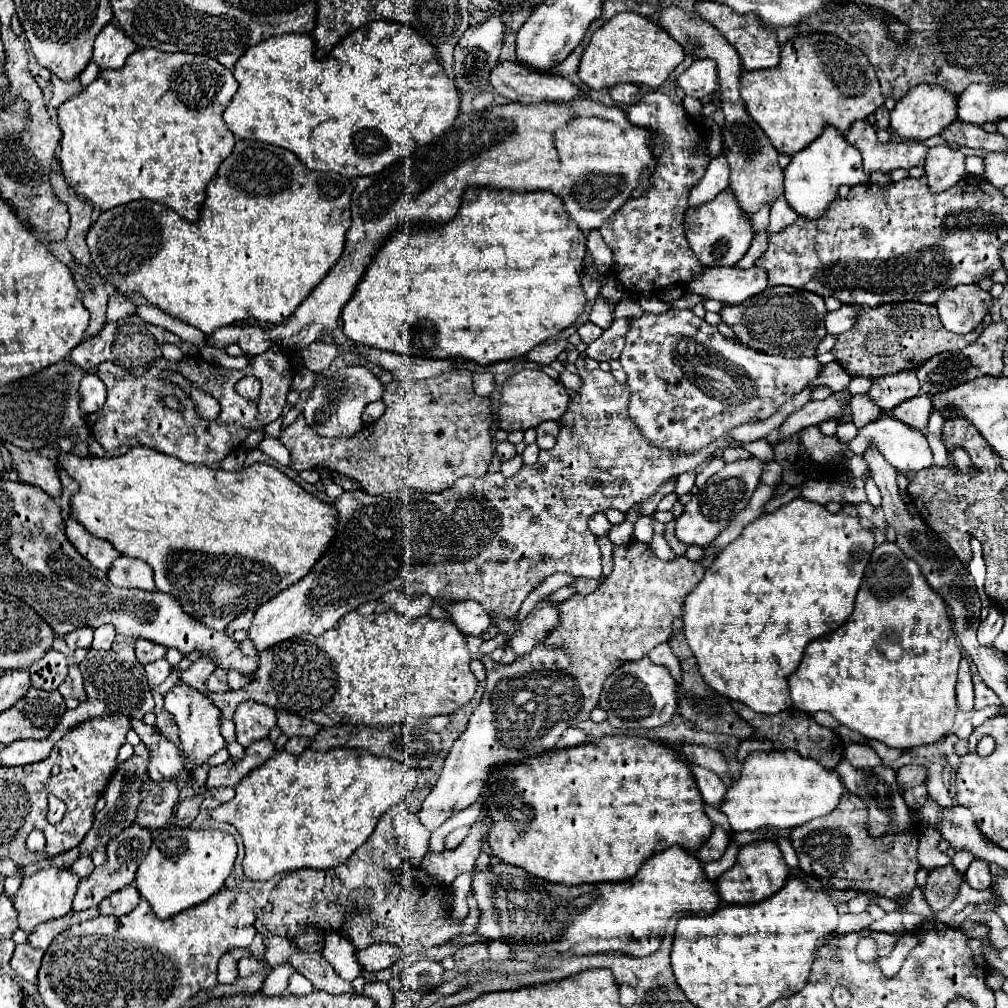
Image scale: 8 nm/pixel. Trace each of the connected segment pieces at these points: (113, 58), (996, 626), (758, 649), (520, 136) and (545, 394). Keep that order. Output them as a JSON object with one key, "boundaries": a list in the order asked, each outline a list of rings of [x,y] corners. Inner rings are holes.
{"boundaries":[[[[108,24],[102,28],[102,32],[96,36],[94,42],[94,62],[100,66],[100,70],[106,68],[122,68],[126,58],[136,50],[136,44],[122,32],[122,28]]],[[[990,606],[988,618],[978,626],[978,642],[980,642],[982,646],[992,646],[994,638],[996,638],[996,636],[1000,634],[1000,630],[1002,630],[1002,624],[1004,624],[1002,614],[1000,614],[994,606]]],[[[794,498],[792,502],[788,502],[788,504],[780,506],[778,510],[774,510],[772,514],[762,514],[758,520],[754,520],[752,524],[748,524],[742,530],[742,534],[738,536],[738,540],[734,540],[732,544],[728,544],[716,556],[716,560],[704,572],[704,578],[690,592],[690,596],[684,598],[684,604],[682,604],[684,636],[688,640],[690,650],[696,656],[700,674],[706,680],[706,684],[710,684],[722,696],[732,698],[732,700],[740,700],[746,706],[750,706],[754,712],[760,712],[760,714],[776,714],[776,712],[782,712],[782,710],[790,708],[792,702],[790,702],[790,692],[788,692],[788,676],[794,672],[794,668],[798,668],[798,664],[802,660],[802,652],[804,652],[804,648],[806,648],[806,644],[810,640],[820,638],[820,636],[832,632],[834,628],[840,628],[850,618],[850,614],[854,610],[854,598],[856,598],[858,586],[862,582],[862,574],[864,574],[864,568],[868,564],[872,548],[874,548],[874,534],[870,530],[862,528],[860,522],[858,522],[858,518],[848,516],[844,512],[830,514],[822,504],[806,502],[802,498]]],[[[590,98],[576,100],[576,102],[542,102],[542,104],[520,104],[520,102],[512,102],[512,104],[504,104],[504,106],[484,108],[484,110],[480,110],[480,112],[472,112],[472,114],[460,114],[460,116],[456,118],[454,126],[450,126],[450,128],[448,128],[442,136],[438,136],[434,142],[416,148],[408,158],[402,158],[402,160],[394,162],[392,166],[388,166],[386,170],[382,170],[382,172],[378,172],[378,174],[374,174],[374,176],[362,176],[362,178],[356,180],[356,188],[354,188],[354,194],[352,194],[352,226],[350,226],[350,230],[348,230],[348,234],[346,234],[344,252],[342,252],[340,260],[336,262],[336,268],[330,270],[330,274],[314,288],[314,292],[302,302],[302,306],[298,306],[298,310],[294,312],[294,316],[290,316],[288,322],[284,322],[284,324],[280,324],[280,326],[274,326],[272,330],[260,330],[260,328],[256,328],[256,326],[244,326],[244,328],[240,328],[240,326],[226,326],[226,328],[218,328],[218,332],[214,332],[212,336],[208,336],[208,344],[210,344],[210,346],[216,346],[216,348],[224,348],[226,344],[236,342],[236,344],[240,344],[240,348],[242,348],[246,354],[252,354],[252,356],[254,356],[254,354],[266,352],[266,348],[270,348],[272,344],[288,344],[288,346],[292,346],[292,348],[296,348],[296,350],[302,350],[302,348],[310,346],[312,342],[316,342],[316,340],[320,338],[320,334],[322,334],[324,330],[332,332],[332,330],[338,326],[338,314],[342,312],[344,304],[350,300],[350,296],[352,296],[356,284],[360,282],[360,278],[362,278],[366,266],[368,266],[370,260],[372,260],[372,254],[378,250],[378,246],[382,244],[382,240],[386,240],[386,238],[388,238],[396,228],[400,228],[400,226],[416,228],[416,226],[418,226],[420,222],[424,222],[424,220],[426,220],[428,224],[438,224],[438,222],[448,222],[448,220],[452,220],[452,216],[458,212],[460,196],[462,196],[462,192],[464,192],[468,186],[490,186],[490,188],[508,188],[508,190],[550,190],[552,194],[556,194],[556,196],[562,200],[562,204],[564,204],[564,208],[566,208],[566,212],[568,212],[568,218],[570,218],[572,222],[576,222],[576,226],[578,226],[584,234],[588,234],[590,230],[598,230],[598,228],[602,226],[602,222],[608,220],[612,214],[616,214],[628,198],[638,198],[638,196],[642,196],[642,194],[652,186],[650,178],[652,178],[652,174],[654,174],[654,170],[656,170],[656,166],[658,166],[658,158],[656,158],[656,154],[654,154],[654,144],[656,144],[656,134],[654,134],[652,130],[648,130],[648,128],[638,128],[636,124],[632,124],[632,122],[628,120],[626,112],[624,112],[620,106],[606,106],[606,104],[596,102],[596,100],[590,100]]],[[[522,370],[510,376],[502,386],[502,398],[498,408],[498,428],[512,432],[512,430],[528,430],[536,428],[546,420],[560,420],[570,404],[568,390],[542,370]]]]}

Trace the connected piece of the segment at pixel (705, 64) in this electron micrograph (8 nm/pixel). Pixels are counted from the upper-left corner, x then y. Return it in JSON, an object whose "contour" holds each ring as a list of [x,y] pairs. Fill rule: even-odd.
{"contour":[[[694,60],[692,66],[680,74],[678,84],[692,98],[704,98],[712,94],[718,88],[718,72],[714,60]]]}

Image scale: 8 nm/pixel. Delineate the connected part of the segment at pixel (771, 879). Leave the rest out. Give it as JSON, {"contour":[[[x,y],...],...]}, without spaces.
{"contour":[[[758,840],[744,844],[740,848],[736,864],[716,880],[716,888],[720,898],[728,904],[752,904],[770,898],[778,888],[782,888],[786,878],[788,878],[788,866],[782,858],[778,844],[772,840]]]}

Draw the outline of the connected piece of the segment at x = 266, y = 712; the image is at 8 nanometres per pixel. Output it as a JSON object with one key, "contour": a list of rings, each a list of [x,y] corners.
{"contour":[[[242,702],[234,712],[236,738],[242,746],[248,746],[256,740],[268,736],[268,732],[276,726],[276,712],[270,706],[258,702]]]}

